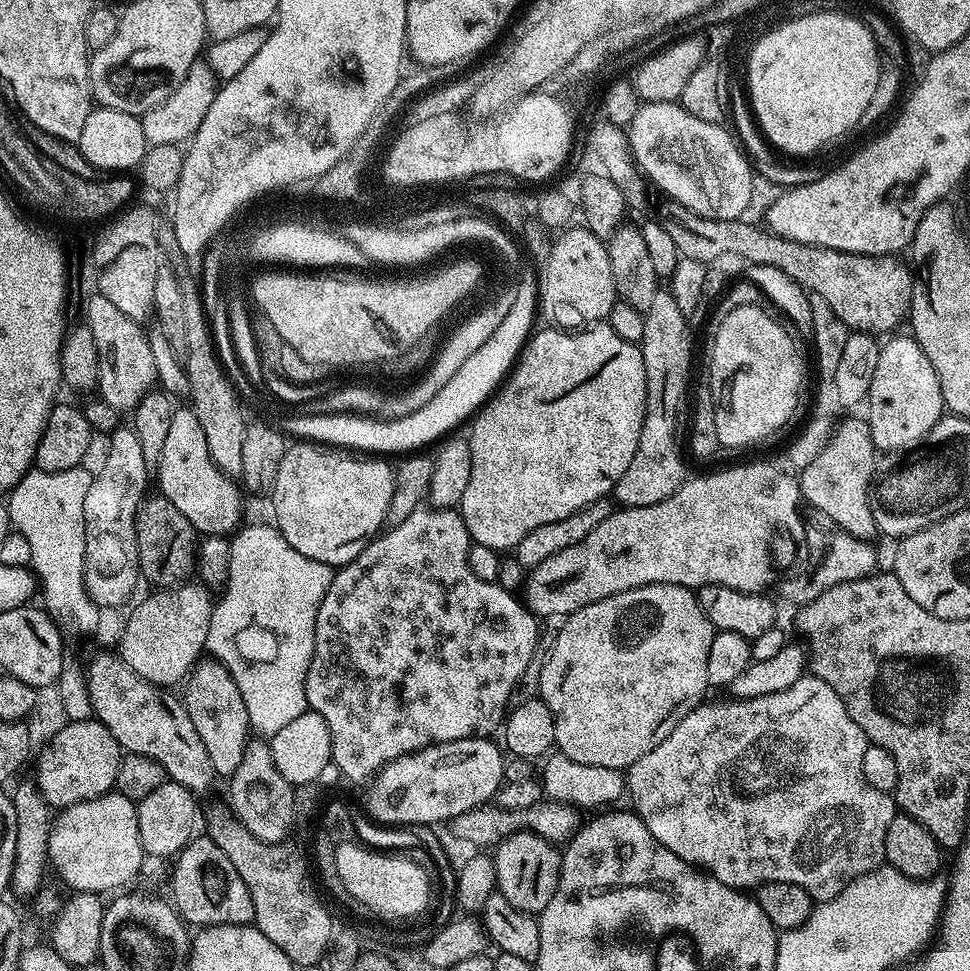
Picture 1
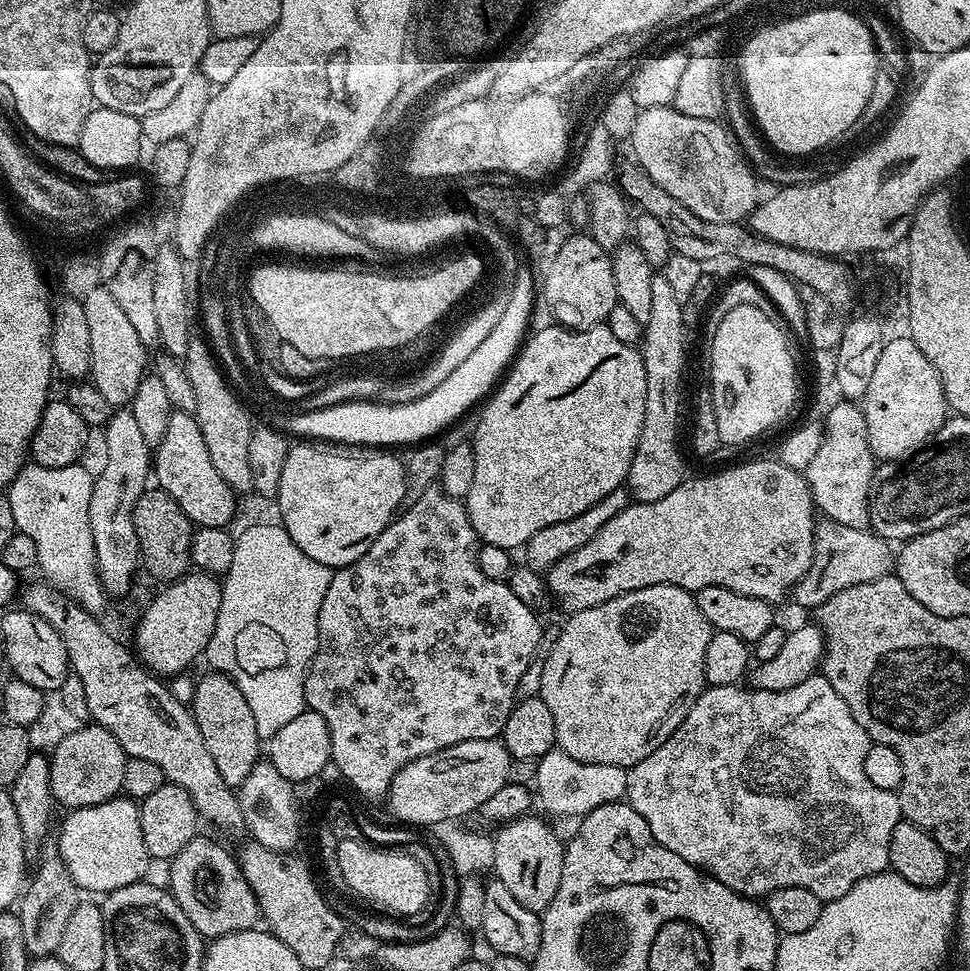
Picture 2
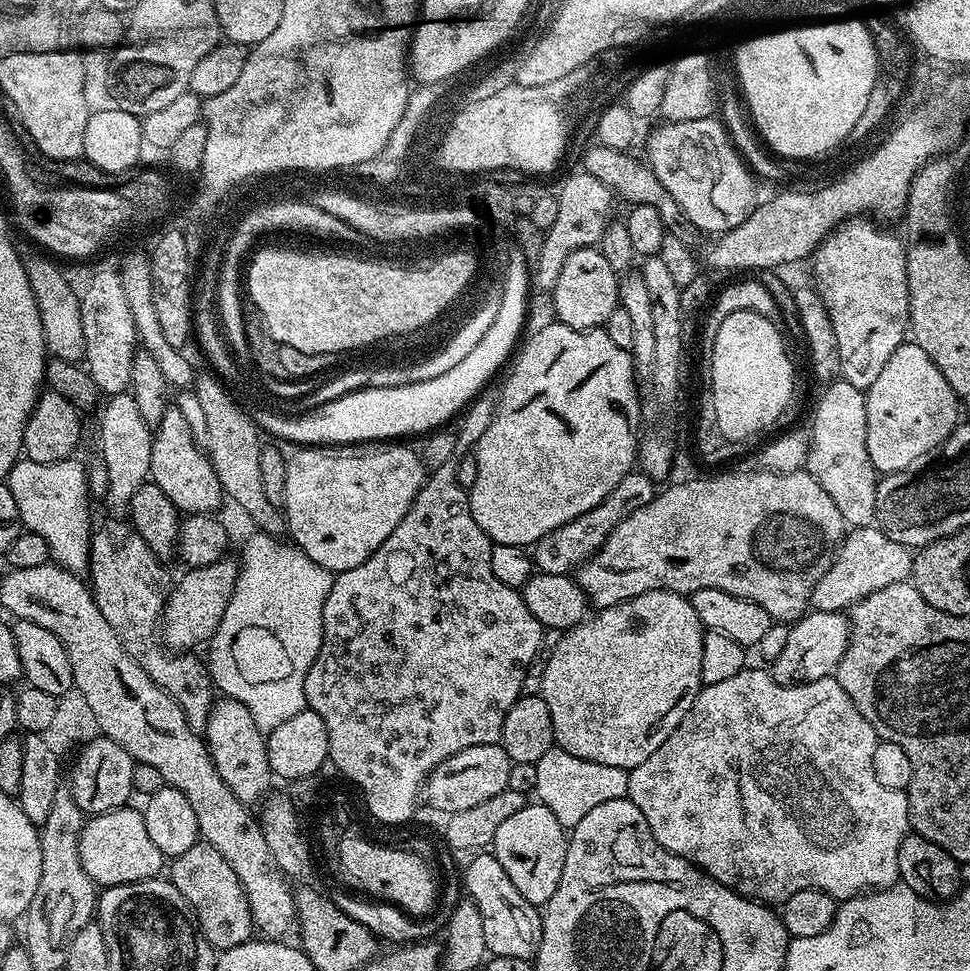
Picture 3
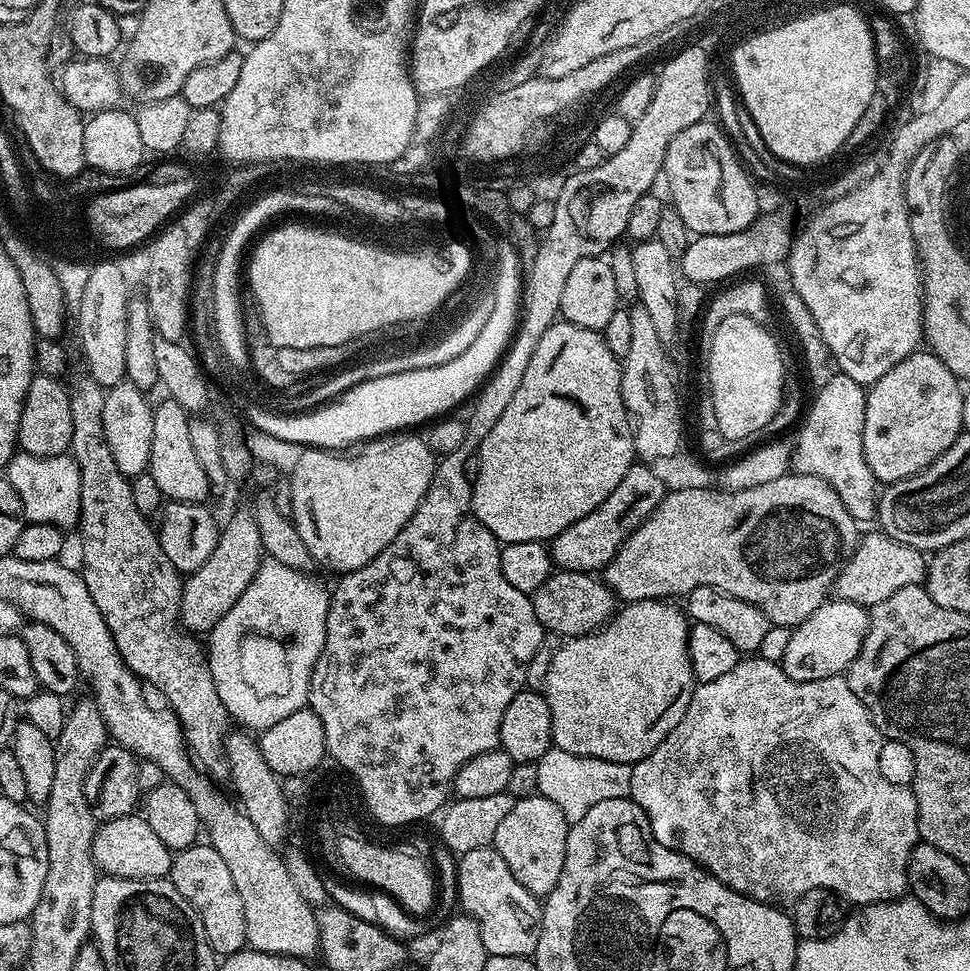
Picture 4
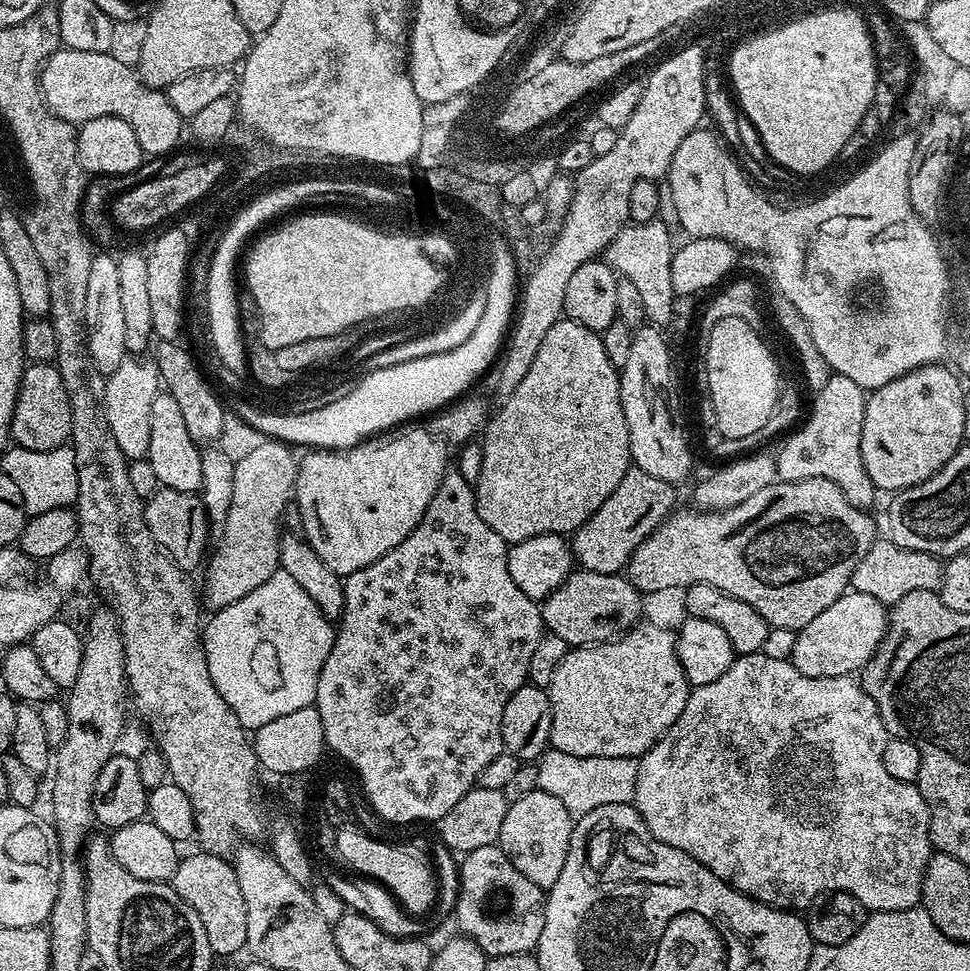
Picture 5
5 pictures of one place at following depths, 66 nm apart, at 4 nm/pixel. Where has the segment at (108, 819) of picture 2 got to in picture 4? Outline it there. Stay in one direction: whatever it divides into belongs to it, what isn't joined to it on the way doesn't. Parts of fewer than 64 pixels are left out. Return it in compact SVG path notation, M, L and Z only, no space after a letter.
M133 814L105 820L96 829L92 843L92 860L101 873L127 880L159 880L167 877L172 871L174 853L161 842L158 834L150 830L143 815Z

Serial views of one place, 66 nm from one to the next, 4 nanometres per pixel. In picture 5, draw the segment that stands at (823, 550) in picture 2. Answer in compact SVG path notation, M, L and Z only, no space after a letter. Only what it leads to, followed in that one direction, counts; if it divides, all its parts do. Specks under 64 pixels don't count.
M880 538L870 546L862 562L856 564L852 575L851 587L862 594L870 594L870 598L878 598L886 606L897 604L906 594L914 590L930 590L936 592L940 580L944 577L944 564L941 557L931 556L922 550L900 548L891 539Z

